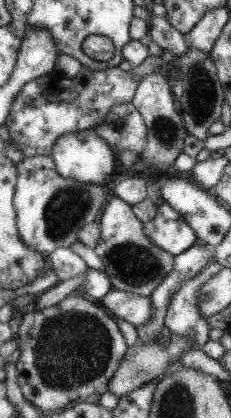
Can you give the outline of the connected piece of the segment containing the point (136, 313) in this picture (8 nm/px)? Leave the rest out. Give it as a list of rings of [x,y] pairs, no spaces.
[[[111,289],[100,302],[104,302],[104,307],[107,307],[112,314],[116,314],[117,318],[129,322],[136,329],[146,324],[154,312],[149,297],[137,296],[117,289]]]

